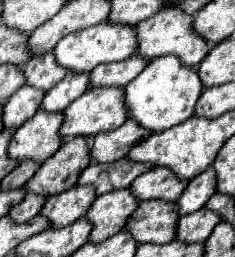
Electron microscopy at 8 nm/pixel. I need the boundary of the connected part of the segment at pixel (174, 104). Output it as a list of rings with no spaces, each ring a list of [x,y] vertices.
[[[172,56],[156,58],[156,62],[150,62],[132,82],[128,82],[124,88],[124,106],[128,118],[138,122],[138,126],[150,132],[162,132],[188,120],[194,114],[194,104],[200,92],[202,82],[194,68],[180,66],[180,62],[176,62]]]

